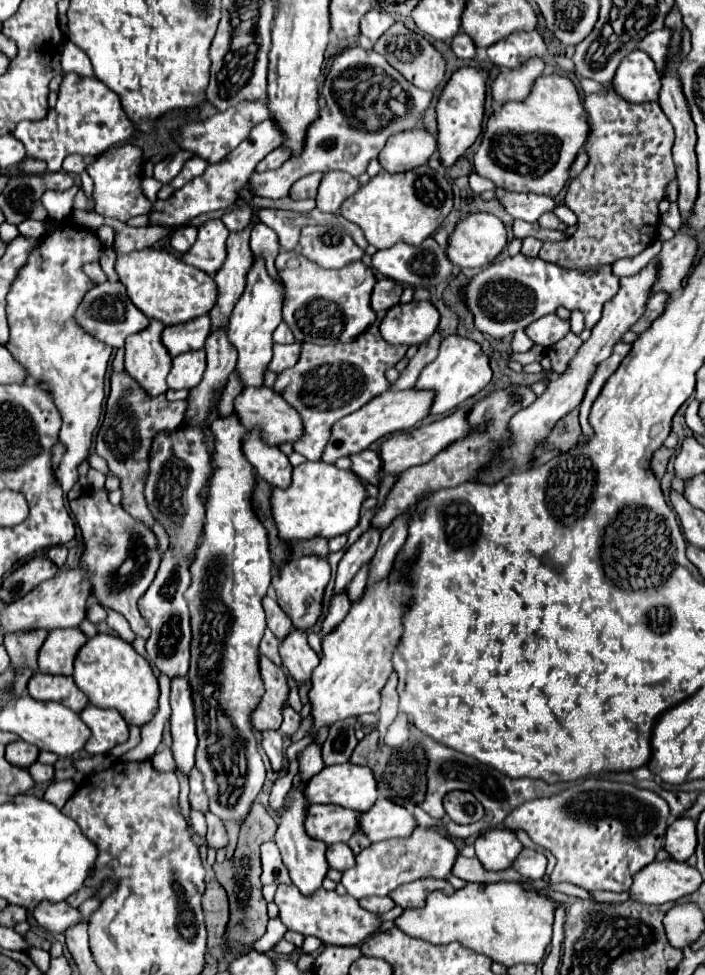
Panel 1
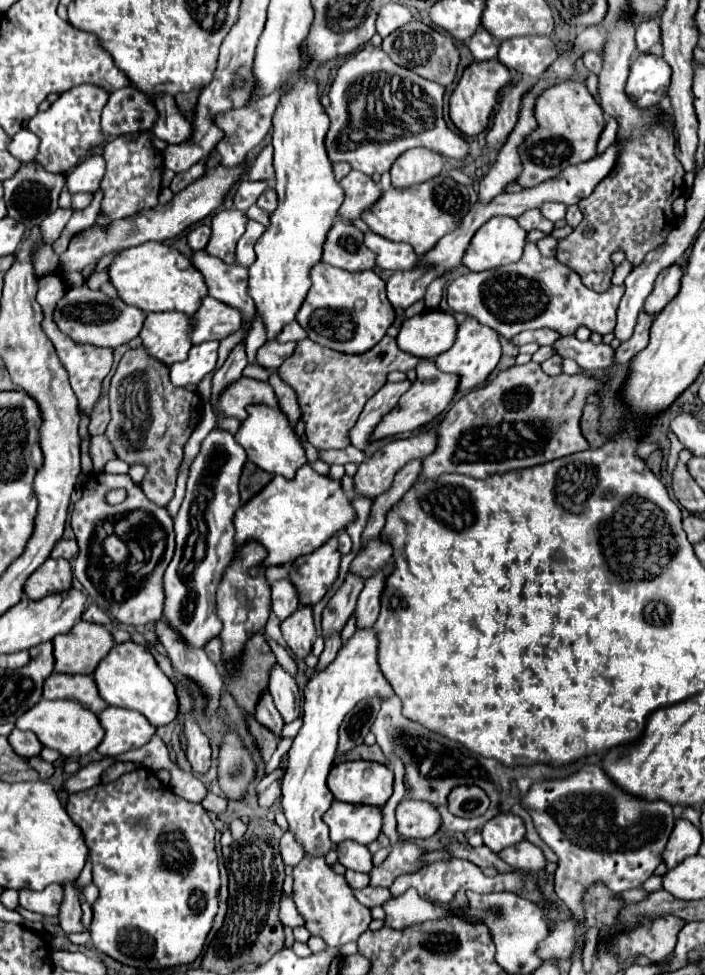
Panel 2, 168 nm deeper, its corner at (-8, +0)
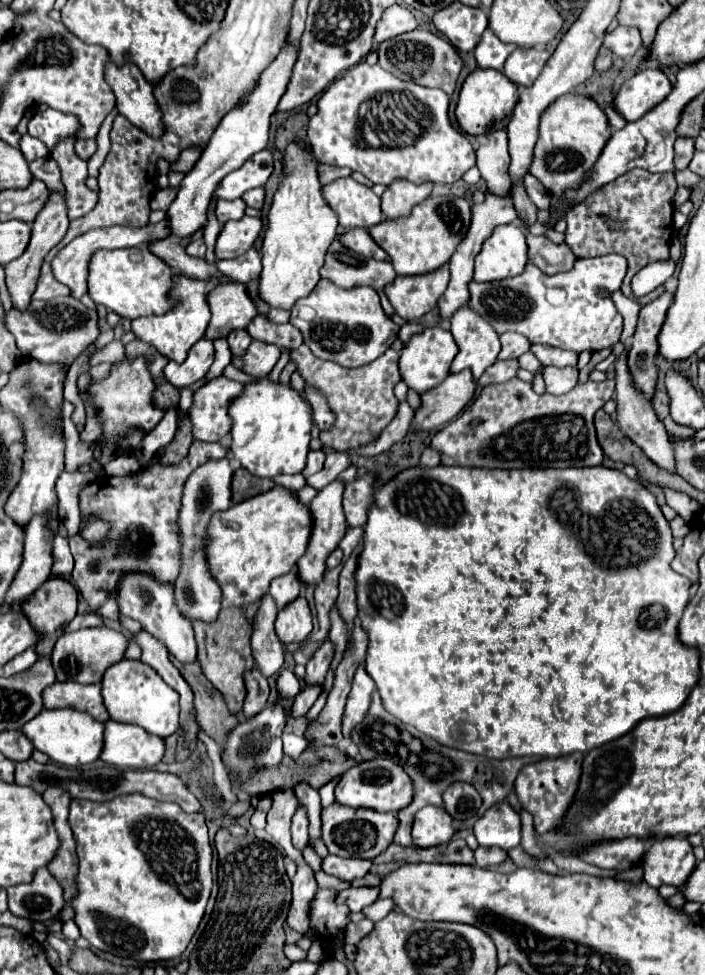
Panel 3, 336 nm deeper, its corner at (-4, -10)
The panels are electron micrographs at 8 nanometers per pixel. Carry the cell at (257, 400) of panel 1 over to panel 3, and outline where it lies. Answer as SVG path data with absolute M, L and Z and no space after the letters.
M224 376L210 380L194 394L194 402L188 410L188 416L192 420L192 432L196 440L204 442L216 442L230 434L230 422L228 406L244 392L244 384L228 380Z

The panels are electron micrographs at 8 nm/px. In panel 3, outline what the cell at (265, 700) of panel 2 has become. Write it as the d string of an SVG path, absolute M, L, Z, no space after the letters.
M256 668L246 672L244 678L246 678L246 690L248 690L244 700L244 718L250 720L264 710L264 704L268 702L268 696L270 696L270 684L268 680L264 680L264 676L260 676Z

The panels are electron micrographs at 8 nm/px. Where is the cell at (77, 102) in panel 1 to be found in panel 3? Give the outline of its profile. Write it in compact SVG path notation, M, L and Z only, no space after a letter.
M52 108L36 114L28 122L28 134L42 140L50 152L62 140L76 136L80 130L82 130L82 124L74 114L58 112L58 110L52 110Z

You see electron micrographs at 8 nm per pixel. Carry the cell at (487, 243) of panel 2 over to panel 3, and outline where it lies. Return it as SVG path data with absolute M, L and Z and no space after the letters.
M520 222L494 228L492 236L482 244L480 254L476 256L474 280L494 282L508 276L518 276L528 262L526 250L526 236Z

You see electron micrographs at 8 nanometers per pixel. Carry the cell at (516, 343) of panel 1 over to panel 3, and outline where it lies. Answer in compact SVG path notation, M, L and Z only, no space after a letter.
M532 352L522 354L522 356L518 358L518 362L520 362L520 368L524 368L524 370L528 370L528 372L536 372L536 370L542 368L542 364L538 362L536 356L532 356Z

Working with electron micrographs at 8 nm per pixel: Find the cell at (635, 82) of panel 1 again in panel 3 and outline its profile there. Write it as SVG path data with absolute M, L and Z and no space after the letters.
M642 68L636 76L624 82L614 98L614 110L626 120L634 122L654 108L672 90L670 80L660 68Z

